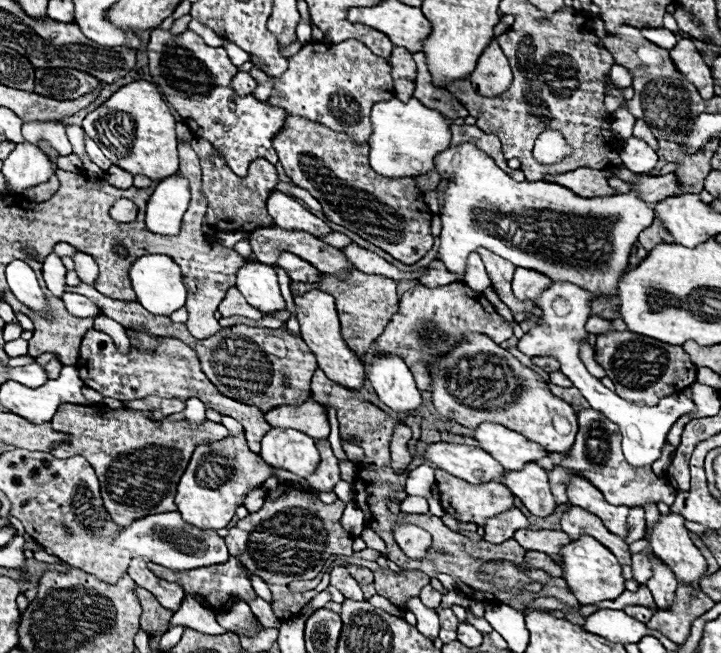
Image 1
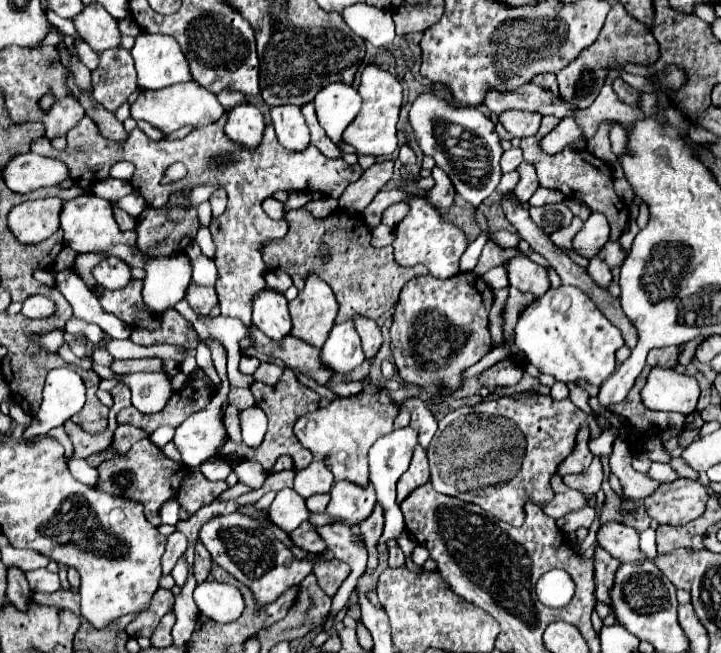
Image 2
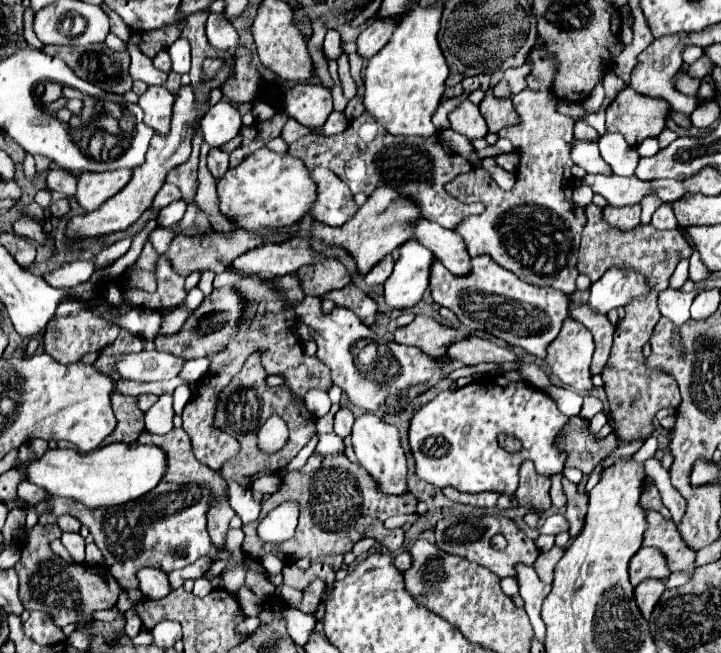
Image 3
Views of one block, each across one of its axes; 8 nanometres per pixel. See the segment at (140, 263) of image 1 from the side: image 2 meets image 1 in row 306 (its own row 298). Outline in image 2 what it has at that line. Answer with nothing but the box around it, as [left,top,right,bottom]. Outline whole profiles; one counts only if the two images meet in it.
[144,254,192,312]

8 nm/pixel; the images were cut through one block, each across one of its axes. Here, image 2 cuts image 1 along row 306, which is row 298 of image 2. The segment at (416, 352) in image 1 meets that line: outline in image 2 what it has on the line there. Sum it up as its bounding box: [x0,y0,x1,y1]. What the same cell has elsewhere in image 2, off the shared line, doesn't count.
[392,272,494,390]

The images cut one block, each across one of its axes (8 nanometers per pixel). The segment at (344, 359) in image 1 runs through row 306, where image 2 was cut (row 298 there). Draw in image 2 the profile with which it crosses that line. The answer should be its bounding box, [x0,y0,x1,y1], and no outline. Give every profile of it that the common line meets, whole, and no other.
[288,274,338,348]

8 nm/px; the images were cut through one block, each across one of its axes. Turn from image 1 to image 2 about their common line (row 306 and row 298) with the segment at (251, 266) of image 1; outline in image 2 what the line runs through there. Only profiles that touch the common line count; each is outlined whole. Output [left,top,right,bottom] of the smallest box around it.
[252,290,292,340]

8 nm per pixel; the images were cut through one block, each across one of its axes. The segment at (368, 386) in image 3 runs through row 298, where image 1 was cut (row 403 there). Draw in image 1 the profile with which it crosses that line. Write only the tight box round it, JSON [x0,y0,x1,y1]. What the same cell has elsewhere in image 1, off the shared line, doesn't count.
[264,398,330,438]

